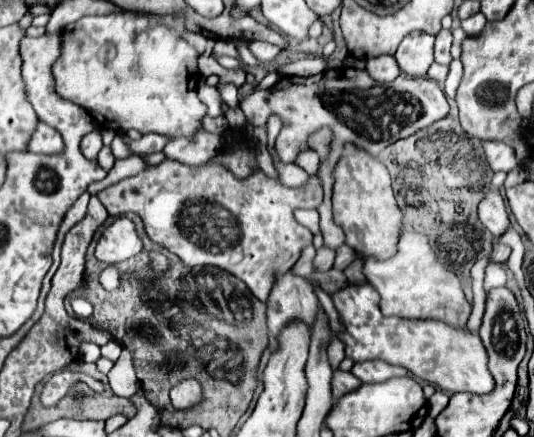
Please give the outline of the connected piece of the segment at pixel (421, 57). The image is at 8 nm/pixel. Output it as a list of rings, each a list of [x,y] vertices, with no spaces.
[[[414,32],[408,34],[394,54],[400,70],[408,76],[426,76],[434,62],[434,36]]]

